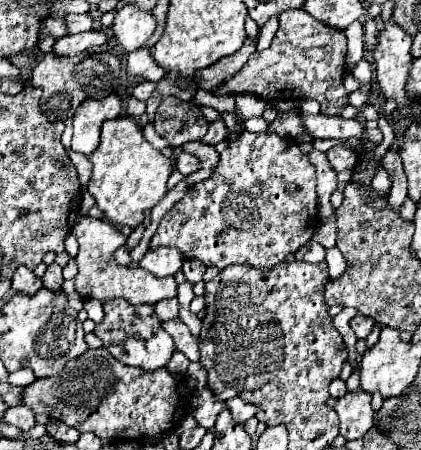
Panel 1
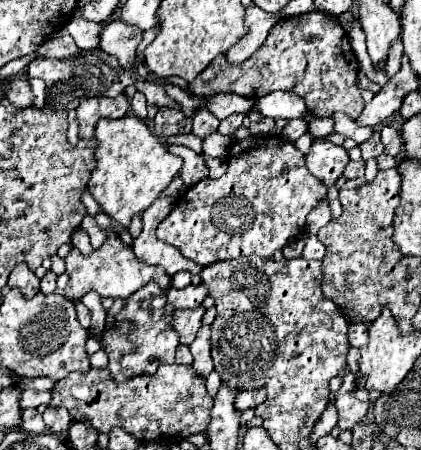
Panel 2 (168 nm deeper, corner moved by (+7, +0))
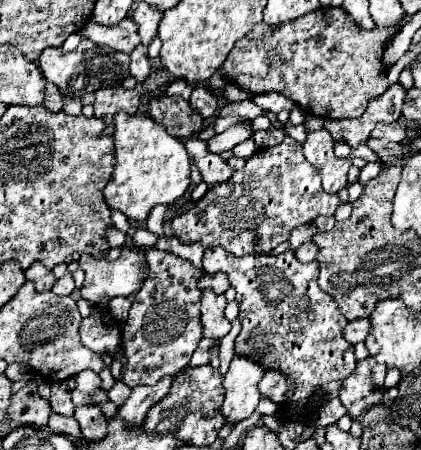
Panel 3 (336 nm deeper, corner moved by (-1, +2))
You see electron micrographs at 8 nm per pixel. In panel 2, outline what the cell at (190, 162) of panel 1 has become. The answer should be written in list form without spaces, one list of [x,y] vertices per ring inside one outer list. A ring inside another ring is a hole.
[[[168,146],[168,152],[176,154],[176,156],[180,156],[184,160],[178,176],[184,180],[186,186],[192,186],[200,178],[208,176],[208,168],[206,168],[206,164],[202,160],[202,154],[196,154],[194,150],[190,150],[186,146]]]

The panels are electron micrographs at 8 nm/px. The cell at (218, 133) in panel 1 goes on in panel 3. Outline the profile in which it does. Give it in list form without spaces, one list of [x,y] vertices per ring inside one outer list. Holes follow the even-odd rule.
[[[200,84],[200,86],[194,88],[194,92],[190,96],[190,106],[200,116],[204,116],[206,120],[210,120],[216,114],[216,110],[218,110],[218,96],[210,88],[206,88],[204,84]]]

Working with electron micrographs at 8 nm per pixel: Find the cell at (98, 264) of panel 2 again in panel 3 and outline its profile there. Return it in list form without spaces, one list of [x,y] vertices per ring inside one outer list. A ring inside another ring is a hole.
[[[122,248],[118,260],[96,260],[90,254],[80,256],[80,268],[86,272],[84,286],[80,288],[80,296],[92,304],[98,304],[102,298],[114,296],[132,296],[140,288],[140,280],[144,276],[144,254],[146,250],[130,250]]]

